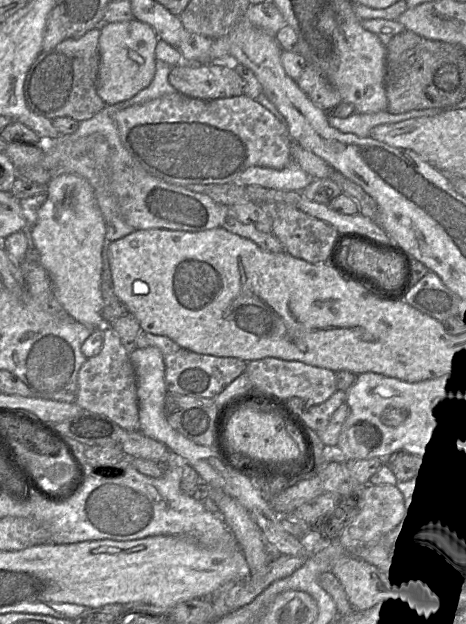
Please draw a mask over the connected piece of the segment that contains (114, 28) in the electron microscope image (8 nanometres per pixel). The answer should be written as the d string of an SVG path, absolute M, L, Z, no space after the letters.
M136 19L107 23L98 28L101 33L97 93L106 105L115 105L129 100L151 84L155 76L155 50L159 38L149 24Z

